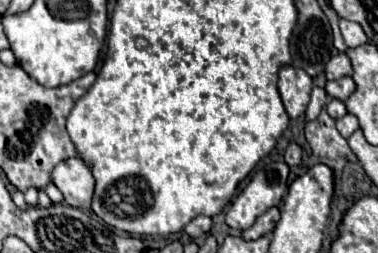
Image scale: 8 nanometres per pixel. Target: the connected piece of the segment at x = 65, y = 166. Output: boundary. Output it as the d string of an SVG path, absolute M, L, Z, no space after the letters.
M68 158L60 162L52 172L52 180L70 206L80 210L90 208L94 196L94 176L82 158Z

